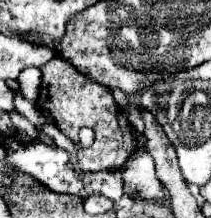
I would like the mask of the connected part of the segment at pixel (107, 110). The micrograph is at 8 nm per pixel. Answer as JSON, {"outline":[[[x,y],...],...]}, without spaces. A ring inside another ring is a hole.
{"outline":[[[53,57],[47,65],[41,67],[43,83],[37,99],[37,109],[53,117],[53,123],[67,135],[75,145],[79,145],[79,129],[91,127],[95,131],[95,143],[89,147],[77,147],[77,159],[81,171],[105,171],[121,169],[125,161],[135,151],[135,131],[127,121],[123,109],[113,101],[113,95],[107,87],[79,75],[79,71],[61,57]]]}

